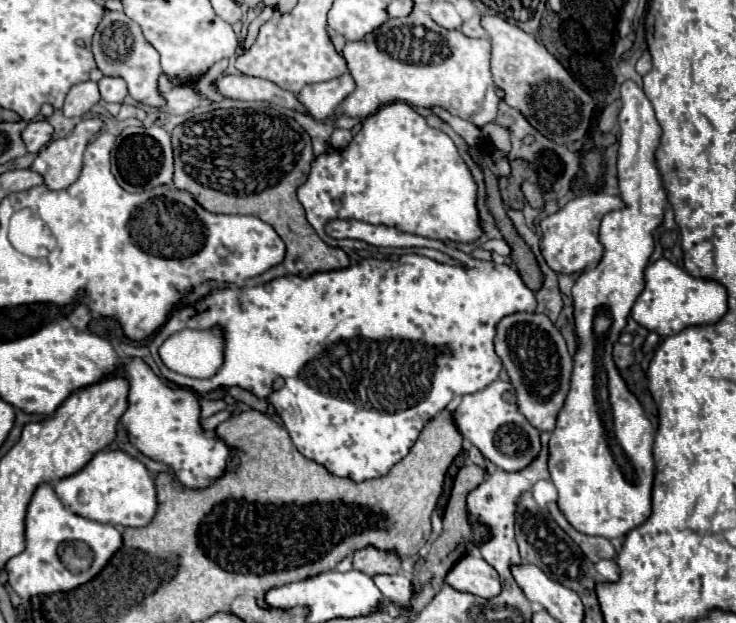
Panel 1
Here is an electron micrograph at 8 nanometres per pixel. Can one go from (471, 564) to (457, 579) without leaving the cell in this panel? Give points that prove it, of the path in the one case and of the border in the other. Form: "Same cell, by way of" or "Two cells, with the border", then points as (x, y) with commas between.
Same cell, by way of (461, 569)

